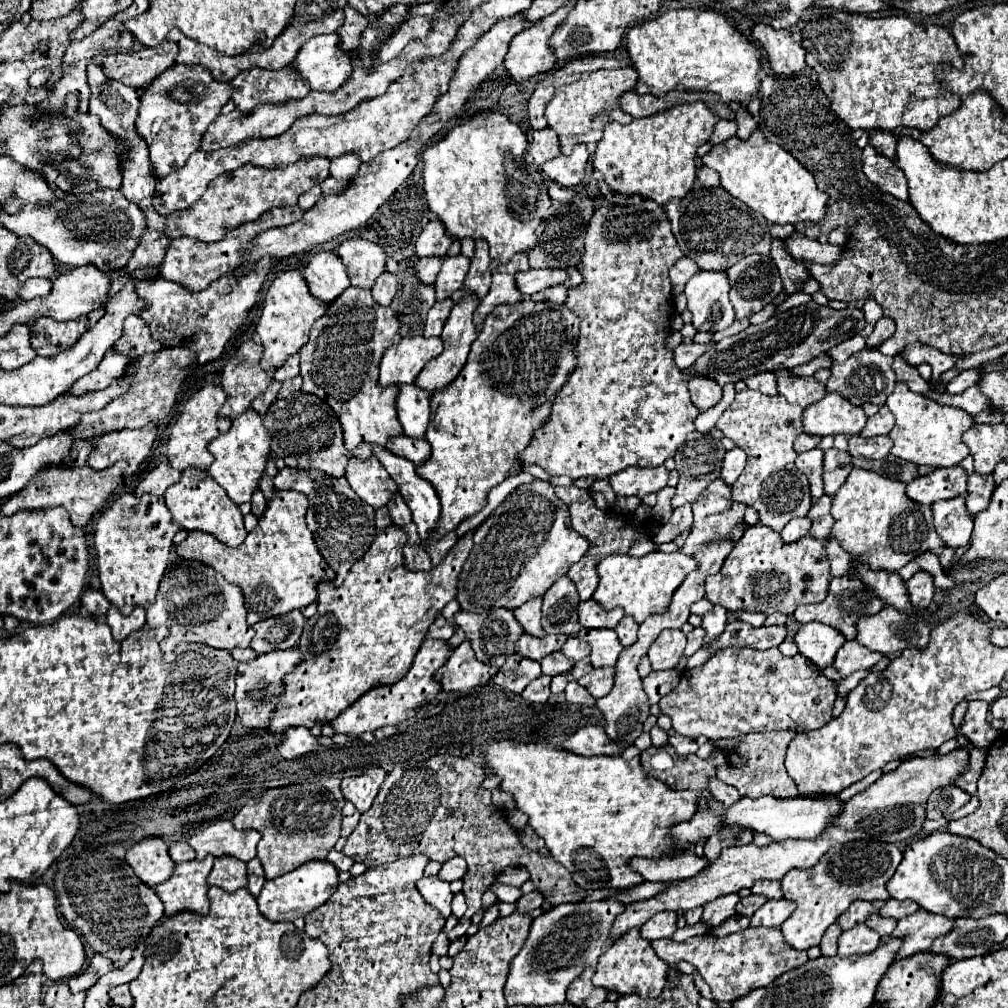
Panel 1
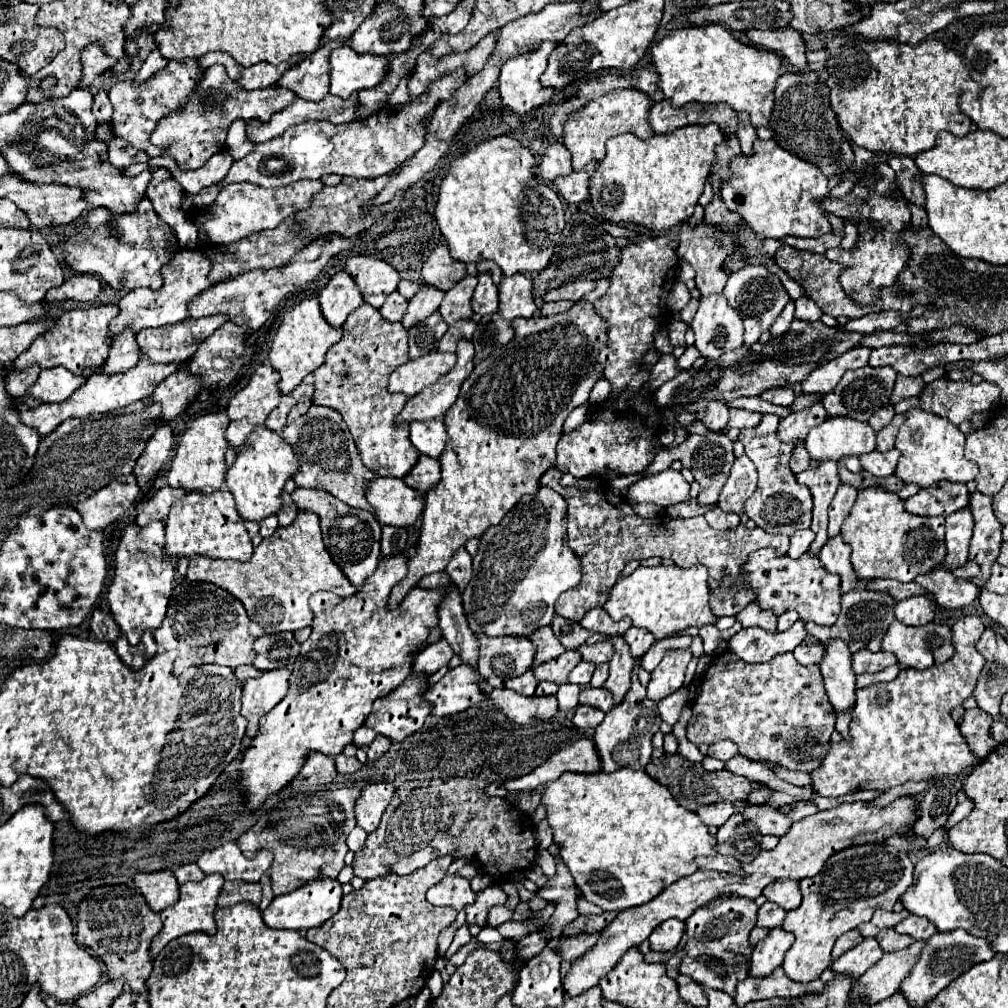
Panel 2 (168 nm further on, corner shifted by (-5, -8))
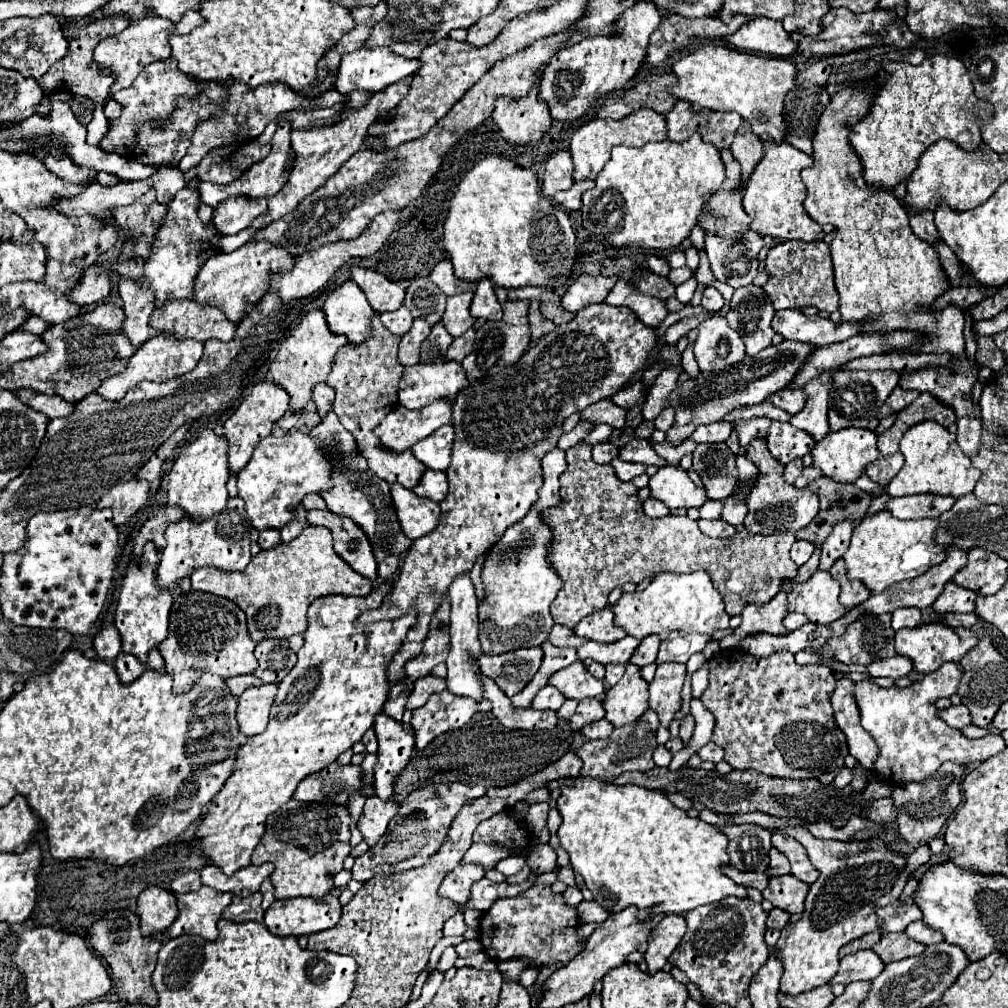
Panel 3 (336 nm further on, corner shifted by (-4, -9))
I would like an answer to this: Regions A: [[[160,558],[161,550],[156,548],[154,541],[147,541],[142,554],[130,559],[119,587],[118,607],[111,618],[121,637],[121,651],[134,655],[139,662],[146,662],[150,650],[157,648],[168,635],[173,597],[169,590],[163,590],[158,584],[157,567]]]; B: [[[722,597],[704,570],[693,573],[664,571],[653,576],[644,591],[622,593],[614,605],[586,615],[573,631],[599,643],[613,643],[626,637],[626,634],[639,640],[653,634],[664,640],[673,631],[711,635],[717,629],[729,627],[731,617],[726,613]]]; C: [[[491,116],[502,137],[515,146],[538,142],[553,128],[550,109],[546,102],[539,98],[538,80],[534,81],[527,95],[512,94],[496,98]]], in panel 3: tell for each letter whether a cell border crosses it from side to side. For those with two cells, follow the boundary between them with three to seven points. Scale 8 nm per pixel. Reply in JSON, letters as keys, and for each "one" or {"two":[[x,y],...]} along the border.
{"A":"one","B":{"two":[[610,606],[609,609],[613,614],[613,622],[627,633]]},"C":"one"}

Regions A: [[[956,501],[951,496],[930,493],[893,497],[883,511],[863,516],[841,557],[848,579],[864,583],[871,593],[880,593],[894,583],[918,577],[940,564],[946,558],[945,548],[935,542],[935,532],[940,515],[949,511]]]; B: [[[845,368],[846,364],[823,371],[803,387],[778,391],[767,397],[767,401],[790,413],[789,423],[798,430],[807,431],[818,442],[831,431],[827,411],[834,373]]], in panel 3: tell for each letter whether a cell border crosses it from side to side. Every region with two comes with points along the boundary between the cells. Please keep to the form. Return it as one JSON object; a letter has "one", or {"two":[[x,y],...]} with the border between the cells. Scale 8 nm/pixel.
{"A":{"two":[[885,509],[899,519],[938,518]]},"B":{"two":[[800,388],[804,391],[804,406],[792,416]]}}

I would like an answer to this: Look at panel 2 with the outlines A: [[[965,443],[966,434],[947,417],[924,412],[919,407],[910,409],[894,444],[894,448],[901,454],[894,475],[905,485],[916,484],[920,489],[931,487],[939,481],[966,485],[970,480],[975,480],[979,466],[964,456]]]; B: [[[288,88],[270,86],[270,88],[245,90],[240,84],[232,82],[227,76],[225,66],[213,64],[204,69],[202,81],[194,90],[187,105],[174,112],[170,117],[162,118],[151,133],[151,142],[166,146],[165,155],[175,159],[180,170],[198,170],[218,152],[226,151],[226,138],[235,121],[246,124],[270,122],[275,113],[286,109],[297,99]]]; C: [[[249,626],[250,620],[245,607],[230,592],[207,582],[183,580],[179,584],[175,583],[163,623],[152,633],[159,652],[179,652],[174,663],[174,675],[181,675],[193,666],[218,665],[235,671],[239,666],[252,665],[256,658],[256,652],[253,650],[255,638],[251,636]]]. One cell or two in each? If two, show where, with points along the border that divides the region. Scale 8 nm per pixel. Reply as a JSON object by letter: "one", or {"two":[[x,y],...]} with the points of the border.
{"A":"one","B":"one","C":"one"}

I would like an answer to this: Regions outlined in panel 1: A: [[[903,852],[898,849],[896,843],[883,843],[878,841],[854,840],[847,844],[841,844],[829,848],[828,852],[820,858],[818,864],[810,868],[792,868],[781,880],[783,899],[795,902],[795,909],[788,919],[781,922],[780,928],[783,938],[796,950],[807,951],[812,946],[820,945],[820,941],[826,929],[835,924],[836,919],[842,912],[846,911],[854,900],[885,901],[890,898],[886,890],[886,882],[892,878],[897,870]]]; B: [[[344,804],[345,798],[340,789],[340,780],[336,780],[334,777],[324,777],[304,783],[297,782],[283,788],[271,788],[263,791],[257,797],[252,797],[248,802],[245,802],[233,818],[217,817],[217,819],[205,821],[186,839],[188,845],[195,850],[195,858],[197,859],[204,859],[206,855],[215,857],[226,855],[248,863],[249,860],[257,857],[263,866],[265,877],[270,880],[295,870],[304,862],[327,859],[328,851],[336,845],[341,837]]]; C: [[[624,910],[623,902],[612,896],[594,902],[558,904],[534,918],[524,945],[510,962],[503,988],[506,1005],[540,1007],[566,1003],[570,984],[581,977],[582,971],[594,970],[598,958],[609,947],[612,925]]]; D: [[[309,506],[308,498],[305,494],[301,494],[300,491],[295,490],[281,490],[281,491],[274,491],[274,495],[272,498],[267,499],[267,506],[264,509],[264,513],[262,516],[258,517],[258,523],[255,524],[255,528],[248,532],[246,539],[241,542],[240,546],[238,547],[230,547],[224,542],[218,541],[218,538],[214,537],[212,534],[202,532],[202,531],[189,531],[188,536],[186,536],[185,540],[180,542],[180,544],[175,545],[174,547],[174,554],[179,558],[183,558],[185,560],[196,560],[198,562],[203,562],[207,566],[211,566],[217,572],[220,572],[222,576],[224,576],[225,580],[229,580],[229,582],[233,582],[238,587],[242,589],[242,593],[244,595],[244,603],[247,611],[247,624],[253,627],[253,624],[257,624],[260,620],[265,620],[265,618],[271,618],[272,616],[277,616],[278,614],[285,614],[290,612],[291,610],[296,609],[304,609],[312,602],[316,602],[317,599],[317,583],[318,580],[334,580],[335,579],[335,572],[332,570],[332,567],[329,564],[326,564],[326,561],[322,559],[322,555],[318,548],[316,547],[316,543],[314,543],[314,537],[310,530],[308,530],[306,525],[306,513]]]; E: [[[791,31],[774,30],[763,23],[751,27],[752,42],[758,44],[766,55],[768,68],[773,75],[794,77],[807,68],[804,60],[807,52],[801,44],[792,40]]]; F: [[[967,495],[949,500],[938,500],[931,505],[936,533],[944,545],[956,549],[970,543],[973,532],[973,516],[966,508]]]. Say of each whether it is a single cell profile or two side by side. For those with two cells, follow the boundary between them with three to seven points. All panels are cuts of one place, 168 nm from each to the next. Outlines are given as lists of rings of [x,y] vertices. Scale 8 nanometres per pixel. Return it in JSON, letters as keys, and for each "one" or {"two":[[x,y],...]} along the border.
{"A":"one","B":{"two":[[231,819],[230,821],[238,828],[251,827],[259,832],[257,856]]},"C":"one","D":"one","E":"one","F":"one"}

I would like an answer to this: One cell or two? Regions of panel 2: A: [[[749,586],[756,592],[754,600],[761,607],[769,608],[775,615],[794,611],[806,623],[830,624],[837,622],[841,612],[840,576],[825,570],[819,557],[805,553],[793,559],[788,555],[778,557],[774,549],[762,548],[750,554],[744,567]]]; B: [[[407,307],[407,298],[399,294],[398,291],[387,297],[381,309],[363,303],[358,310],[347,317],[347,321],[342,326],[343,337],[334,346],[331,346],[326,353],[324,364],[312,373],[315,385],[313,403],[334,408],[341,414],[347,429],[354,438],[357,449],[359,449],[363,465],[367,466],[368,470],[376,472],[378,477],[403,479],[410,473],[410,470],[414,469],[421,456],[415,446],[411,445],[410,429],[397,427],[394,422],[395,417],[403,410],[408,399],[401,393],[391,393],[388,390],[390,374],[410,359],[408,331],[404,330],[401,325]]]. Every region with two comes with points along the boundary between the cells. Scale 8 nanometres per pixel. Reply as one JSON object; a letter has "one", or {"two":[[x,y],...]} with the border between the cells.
{"A":"one","B":{"two":[[379,309],[378,312],[387,321],[400,322]]}}

